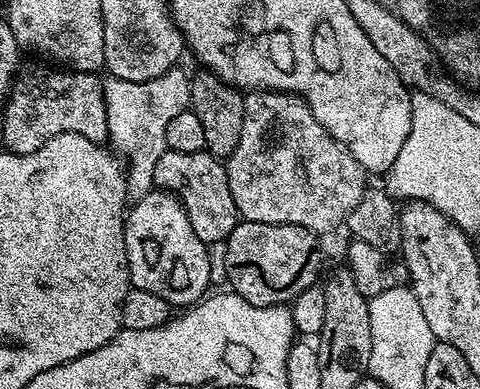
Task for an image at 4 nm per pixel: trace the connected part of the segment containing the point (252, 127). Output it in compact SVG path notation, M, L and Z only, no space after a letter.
M250 91L245 98L240 143L225 162L239 218L304 227L315 235L339 228L368 187L365 167L352 159L295 93Z

